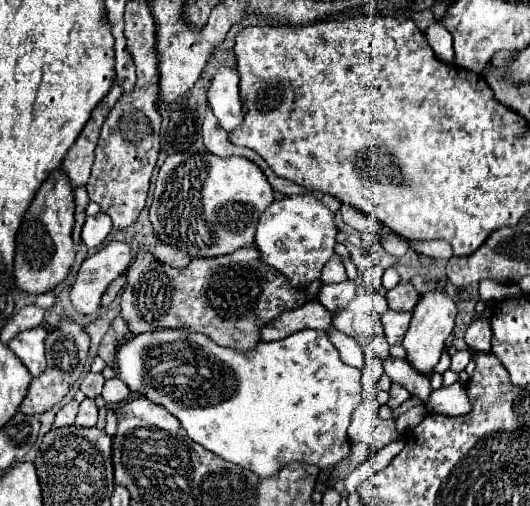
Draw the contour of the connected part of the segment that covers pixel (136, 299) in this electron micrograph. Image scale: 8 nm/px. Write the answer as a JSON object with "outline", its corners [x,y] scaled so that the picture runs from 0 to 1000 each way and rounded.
{"outline":[[[274,486],[251,510],[251,522],[240,530],[240,565],[228,581],[228,628],[236,632],[247,660],[292,656],[292,652],[345,652],[345,656],[379,656],[394,664],[406,680],[470,696],[492,672],[492,652],[542,613],[572,605],[564,573],[511,526],[489,514],[489,494],[481,486],[455,490],[428,506],[406,510],[368,510],[353,530],[326,530],[300,518]]]}

